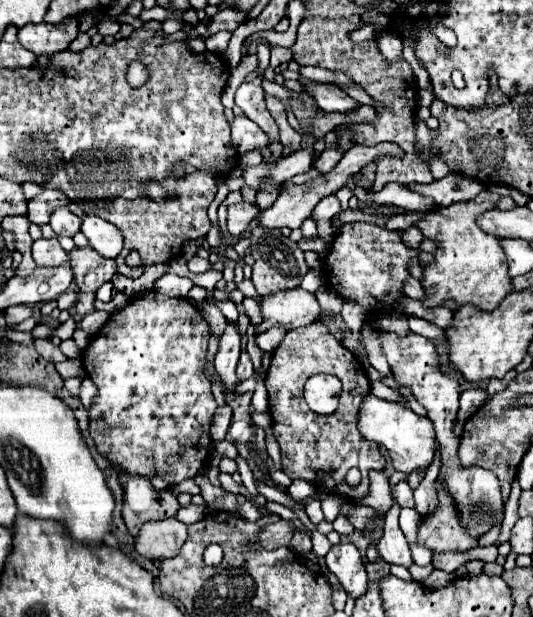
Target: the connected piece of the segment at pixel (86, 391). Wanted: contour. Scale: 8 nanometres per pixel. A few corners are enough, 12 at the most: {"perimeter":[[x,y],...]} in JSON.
{"perimeter":[[86,376],[80,388],[80,400],[86,400],[90,410],[94,396],[98,394],[96,384]]}

